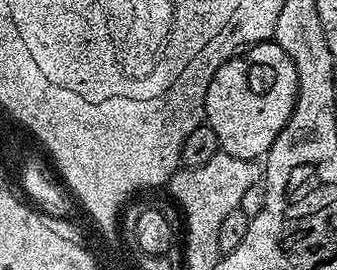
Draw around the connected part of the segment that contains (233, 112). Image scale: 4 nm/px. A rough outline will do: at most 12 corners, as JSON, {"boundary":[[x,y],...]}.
{"boundary":[[275,41],[222,63],[204,121],[255,162],[292,114],[296,68]]}

